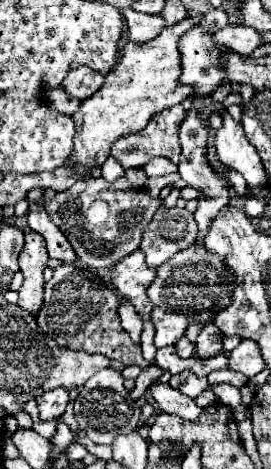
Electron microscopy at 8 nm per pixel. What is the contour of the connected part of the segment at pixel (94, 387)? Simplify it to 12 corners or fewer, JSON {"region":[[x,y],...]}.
{"region":[[101,369],[75,399],[79,431],[111,445],[141,409],[123,375]]}

